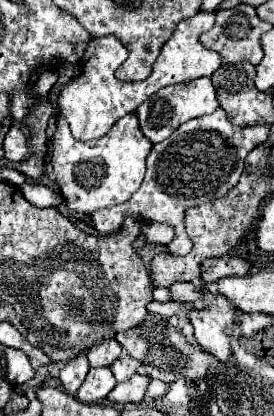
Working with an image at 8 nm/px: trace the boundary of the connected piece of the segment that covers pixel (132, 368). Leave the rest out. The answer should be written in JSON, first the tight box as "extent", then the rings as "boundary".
{"extent":[110,354,140,382],"boundary":[[[122,354],[122,356],[110,366],[110,370],[114,372],[114,378],[116,378],[118,382],[126,382],[132,374],[138,372],[138,368],[140,368],[140,362],[134,360],[134,358],[128,356],[128,354]]]}

